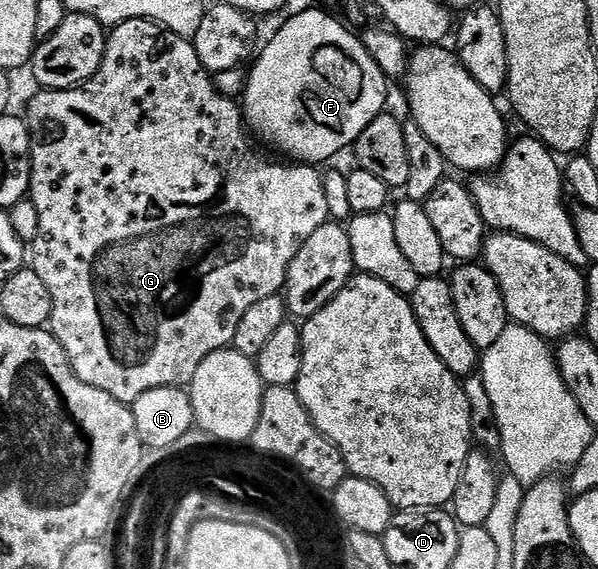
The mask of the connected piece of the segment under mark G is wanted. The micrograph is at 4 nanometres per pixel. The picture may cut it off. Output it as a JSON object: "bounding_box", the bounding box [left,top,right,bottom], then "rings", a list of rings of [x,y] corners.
{"bounding_box":[26,18,329,403],"rings":[[[142,18],[130,19],[113,28],[106,37],[104,58],[100,64],[100,70],[89,81],[77,85],[75,89],[45,89],[37,94],[37,97],[28,105],[28,113],[26,112],[28,129],[32,132],[33,138],[40,140],[41,137],[44,140],[41,145],[39,142],[32,146],[32,178],[28,184],[28,191],[34,207],[38,207],[38,239],[34,239],[30,243],[30,268],[38,275],[38,279],[42,279],[42,283],[46,283],[46,291],[50,291],[50,299],[52,300],[50,332],[55,335],[58,343],[66,351],[68,362],[71,363],[72,370],[76,372],[78,379],[82,379],[82,383],[90,383],[90,387],[98,387],[98,391],[106,391],[106,395],[114,395],[114,399],[119,401],[131,403],[138,399],[138,395],[158,387],[187,386],[191,382],[194,371],[198,371],[202,359],[206,359],[206,355],[231,346],[234,335],[238,331],[238,323],[242,323],[242,315],[246,311],[250,311],[250,307],[254,307],[254,303],[258,303],[258,299],[277,296],[283,290],[284,280],[288,278],[288,268],[294,255],[298,255],[302,243],[306,243],[306,239],[310,239],[310,235],[314,235],[314,231],[318,231],[318,227],[322,227],[329,220],[326,195],[323,193],[323,176],[316,175],[315,177],[312,174],[313,166],[308,163],[285,163],[283,160],[280,160],[281,162],[267,161],[266,158],[259,157],[252,150],[251,143],[248,142],[249,134],[246,132],[246,122],[241,106],[233,98],[217,91],[213,74],[204,69],[198,59],[198,52],[195,51],[193,42],[187,37],[179,37],[174,31],[164,29],[154,21]]]}

